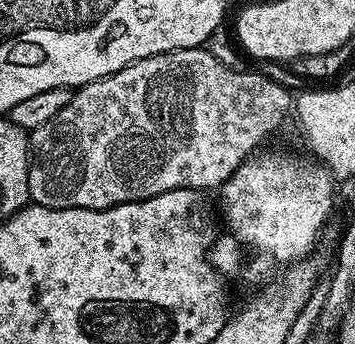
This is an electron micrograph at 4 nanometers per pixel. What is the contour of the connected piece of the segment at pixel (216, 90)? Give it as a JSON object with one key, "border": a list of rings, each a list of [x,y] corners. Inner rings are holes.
{"border":[[[203,46],[134,60],[105,78],[83,85],[65,110],[57,110],[49,122],[30,133],[31,200],[50,208],[105,210],[178,188],[218,189],[292,108],[292,93],[287,93],[277,81],[254,70],[229,70]]]}

